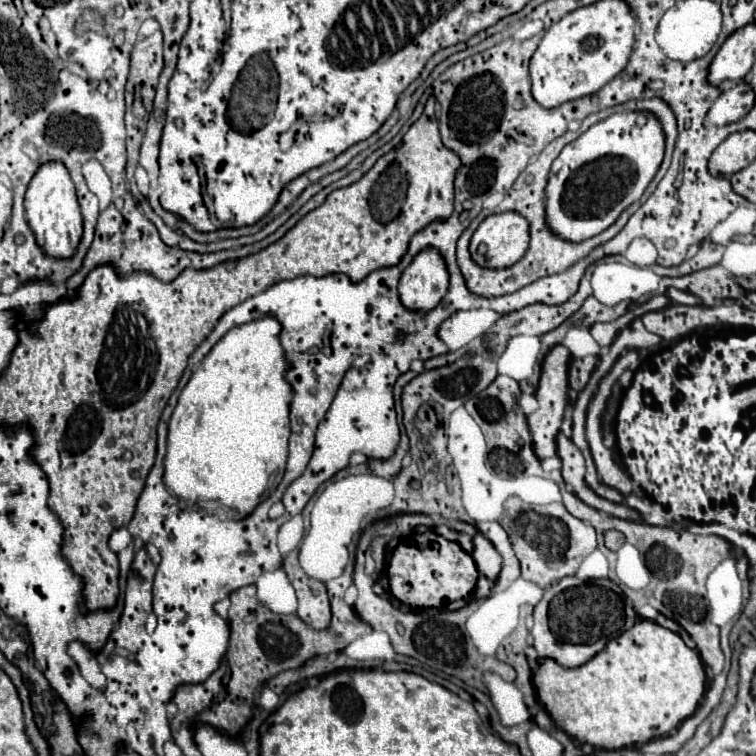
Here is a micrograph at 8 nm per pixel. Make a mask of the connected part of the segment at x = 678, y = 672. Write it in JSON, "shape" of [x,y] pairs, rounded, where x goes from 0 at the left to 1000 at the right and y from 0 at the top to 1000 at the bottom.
{"shape":[[[849,819],[817,845],[810,845],[796,864],[786,866],[778,877],[762,885],[746,885],[731,872],[722,872],[706,890],[706,906],[714,927],[725,940],[730,938],[728,948],[757,976],[786,988],[823,991],[857,983],[860,978],[889,967],[905,951],[910,951],[923,938],[923,930],[934,914],[934,890],[926,866],[913,858],[899,840],[865,821]]]}

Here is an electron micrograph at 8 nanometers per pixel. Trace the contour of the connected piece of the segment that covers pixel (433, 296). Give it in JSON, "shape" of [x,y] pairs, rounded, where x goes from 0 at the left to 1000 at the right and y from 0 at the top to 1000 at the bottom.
{"shape":[[[561,329],[542,353],[532,361],[526,388],[529,398],[542,411],[574,409],[593,382],[593,358],[585,337],[577,329]]]}

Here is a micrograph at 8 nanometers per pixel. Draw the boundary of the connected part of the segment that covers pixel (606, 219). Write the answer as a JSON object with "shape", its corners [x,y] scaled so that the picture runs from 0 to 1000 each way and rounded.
{"shape":[[[825,147],[807,152],[799,160],[791,160],[783,165],[778,173],[772,173],[762,187],[751,189],[741,205],[733,210],[722,242],[722,279],[733,276],[730,290],[725,290],[728,306],[738,316],[754,319],[754,321],[767,321],[770,316],[780,316],[799,303],[804,303],[820,282],[844,266],[857,247],[857,242],[865,237],[873,216],[878,208],[878,173],[873,160],[854,147]]]}

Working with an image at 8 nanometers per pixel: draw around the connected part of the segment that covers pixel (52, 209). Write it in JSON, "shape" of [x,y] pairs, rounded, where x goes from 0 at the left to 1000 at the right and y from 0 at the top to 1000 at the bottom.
{"shape":[[[77,213],[58,216],[42,234],[34,253],[34,290],[48,313],[48,321],[63,340],[93,343],[108,316],[108,284],[101,266],[98,242],[87,221]]]}

